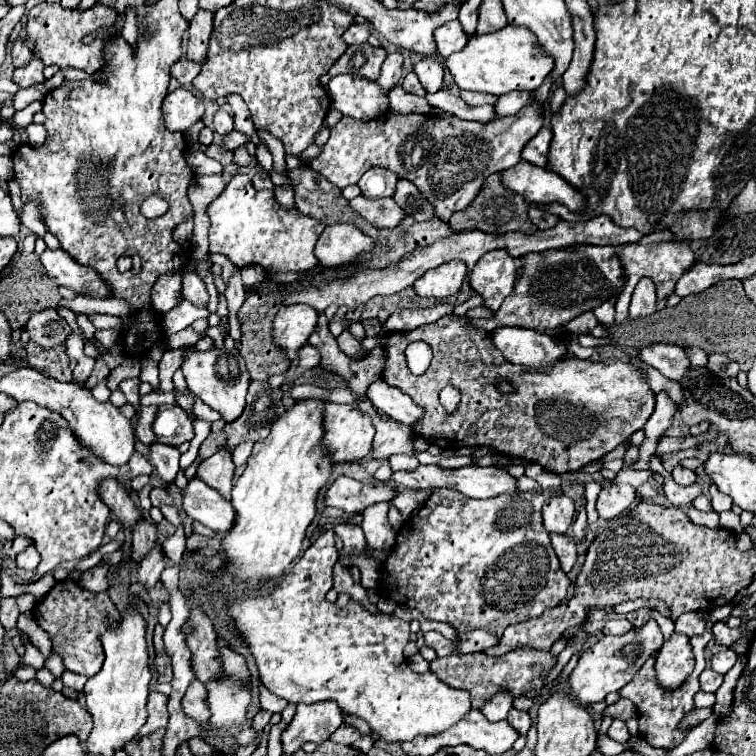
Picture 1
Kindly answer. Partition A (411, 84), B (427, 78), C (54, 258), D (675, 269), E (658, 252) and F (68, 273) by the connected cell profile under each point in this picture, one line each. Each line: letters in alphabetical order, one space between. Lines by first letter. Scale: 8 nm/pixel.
A
B
C F
D E

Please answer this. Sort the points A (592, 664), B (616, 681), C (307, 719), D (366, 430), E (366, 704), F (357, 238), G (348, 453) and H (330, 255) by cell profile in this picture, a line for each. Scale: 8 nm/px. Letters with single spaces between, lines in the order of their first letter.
A B
C
D G
E
F H

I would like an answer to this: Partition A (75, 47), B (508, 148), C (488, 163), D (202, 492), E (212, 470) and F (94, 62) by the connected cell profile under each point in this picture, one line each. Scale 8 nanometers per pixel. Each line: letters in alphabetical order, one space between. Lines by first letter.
A F
B C
D
E

